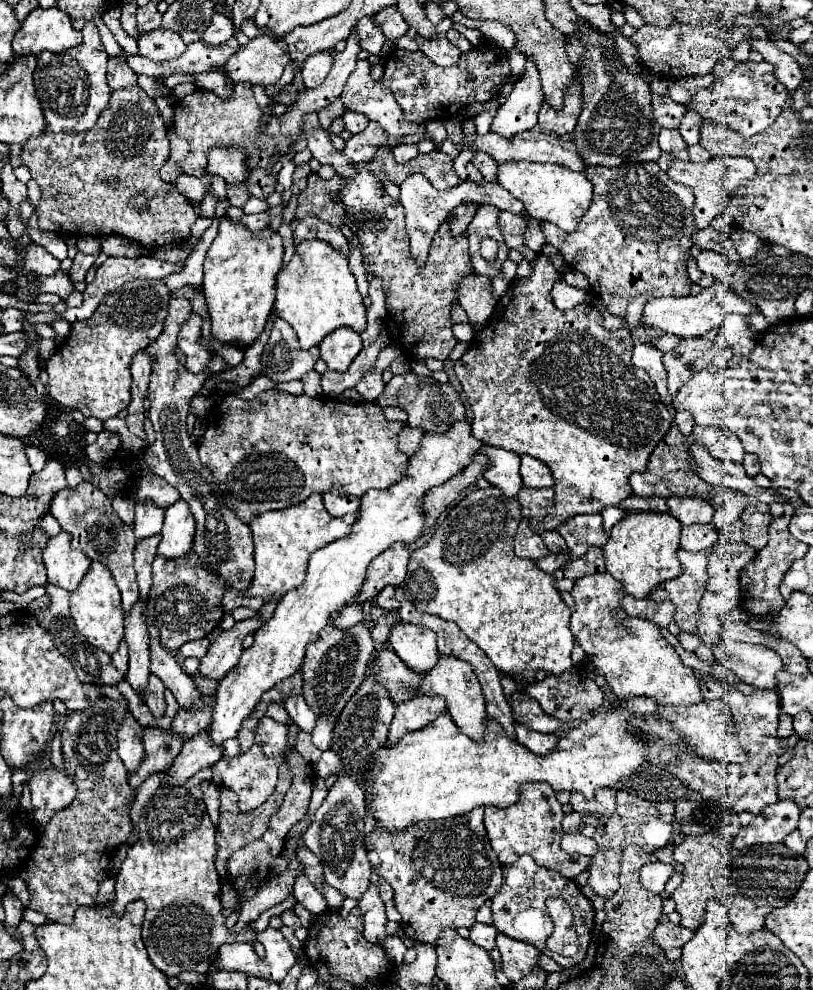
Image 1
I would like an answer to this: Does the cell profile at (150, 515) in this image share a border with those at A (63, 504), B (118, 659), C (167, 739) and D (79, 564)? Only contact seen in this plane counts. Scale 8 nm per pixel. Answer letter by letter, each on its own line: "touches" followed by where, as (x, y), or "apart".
A: touches (133, 533)
B: apart
C: apart
D: apart

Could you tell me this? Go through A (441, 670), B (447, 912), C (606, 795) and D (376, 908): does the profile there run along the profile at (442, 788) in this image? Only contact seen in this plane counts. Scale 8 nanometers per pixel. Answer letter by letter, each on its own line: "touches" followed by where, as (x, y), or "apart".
A: touches (465, 733)
B: touches (427, 820)
C: touches (594, 792)
D: apart

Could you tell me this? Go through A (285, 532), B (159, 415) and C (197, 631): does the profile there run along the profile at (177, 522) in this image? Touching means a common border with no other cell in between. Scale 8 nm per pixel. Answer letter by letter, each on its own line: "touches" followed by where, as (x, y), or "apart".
A: apart
B: touches (193, 517)
C: touches (174, 557)

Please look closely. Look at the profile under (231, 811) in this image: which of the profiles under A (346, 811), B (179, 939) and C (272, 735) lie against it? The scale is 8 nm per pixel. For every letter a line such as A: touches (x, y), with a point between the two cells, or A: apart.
A: apart
B: touches (216, 853)
C: touches (267, 798)

